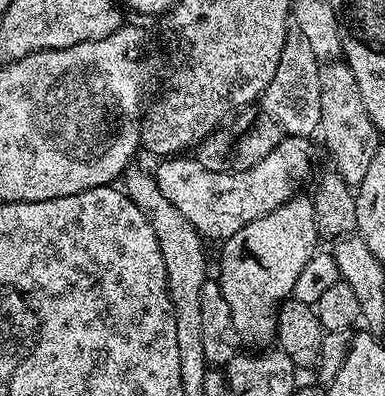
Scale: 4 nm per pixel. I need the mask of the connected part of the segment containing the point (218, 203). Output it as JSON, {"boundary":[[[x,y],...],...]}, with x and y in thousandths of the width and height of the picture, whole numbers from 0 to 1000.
{"boundary":[[[732,343],[727,361],[691,399],[649,427],[626,429],[618,437],[571,437],[543,429],[519,404],[517,409],[499,407],[486,396],[488,391],[442,394],[436,402],[421,404],[413,414],[418,419],[403,427],[408,470],[413,482],[423,482],[429,500],[509,573],[525,601],[556,598],[564,614],[582,614],[592,598],[610,593],[610,583],[642,573],[642,563],[652,563],[704,533],[714,533],[779,480],[771,475],[790,462],[792,444],[803,437],[803,414],[813,407],[813,386],[803,379],[803,364],[805,359],[790,346]]]}

